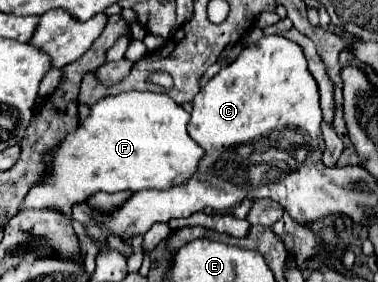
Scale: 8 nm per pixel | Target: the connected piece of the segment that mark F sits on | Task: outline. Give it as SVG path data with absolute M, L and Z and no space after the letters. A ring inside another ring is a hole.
M131 91L131 93L117 93L111 97L103 97L103 101L97 101L95 105L91 105L91 111L87 115L87 119L83 119L79 123L79 127L73 133L67 133L67 137L53 149L43 153L43 163L45 163L45 175L41 179L39 185L31 187L31 193L27 193L27 197L23 199L23 205L19 211L23 209L55 209L59 213L63 213L65 217L71 217L71 207L75 203L85 203L91 195L95 195L97 191L107 191L107 193L115 193L115 191L141 191L141 189L169 189L173 185L181 185L185 181L189 181L189 177L195 173L199 159L203 157L203 149L189 137L187 133L187 121L189 121L189 113L177 105L167 93L151 93L151 91Z

